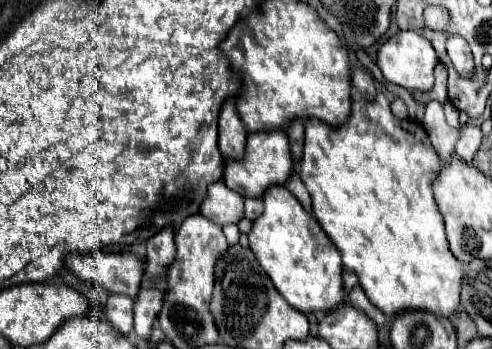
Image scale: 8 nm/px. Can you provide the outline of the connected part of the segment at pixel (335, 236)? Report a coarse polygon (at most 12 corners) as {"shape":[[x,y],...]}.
{"shape":[[304,124],[314,218],[372,304],[450,316],[464,266],[422,124]]}

